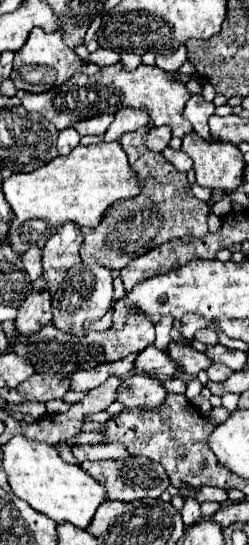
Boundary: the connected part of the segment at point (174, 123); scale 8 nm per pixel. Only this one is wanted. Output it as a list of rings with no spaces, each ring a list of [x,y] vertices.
[[[120,63],[102,67],[96,75],[88,77],[82,71],[74,73],[66,85],[60,85],[58,89],[50,89],[44,93],[26,93],[18,91],[16,97],[22,101],[22,105],[34,113],[42,113],[50,123],[56,125],[58,131],[72,127],[78,121],[90,119],[94,115],[102,113],[116,113],[120,107],[136,107],[148,111],[154,125],[168,125],[174,129],[176,137],[184,137],[192,131],[192,125],[182,117],[184,103],[190,99],[190,93],[184,83],[172,83],[168,73],[160,67],[148,67],[140,65],[134,71],[122,69]]]

